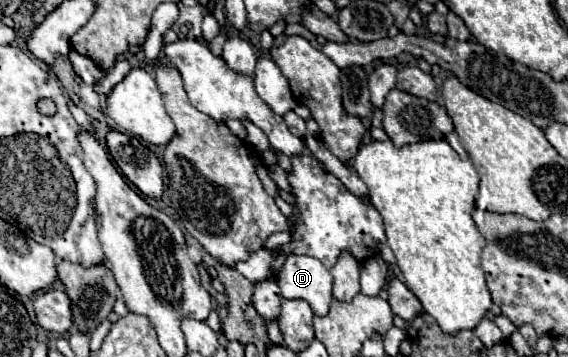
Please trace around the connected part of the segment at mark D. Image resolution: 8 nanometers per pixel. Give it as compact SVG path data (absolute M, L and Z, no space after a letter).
M290 255L276 275L284 299L304 299L316 317L324 317L332 303L332 275L314 257Z

